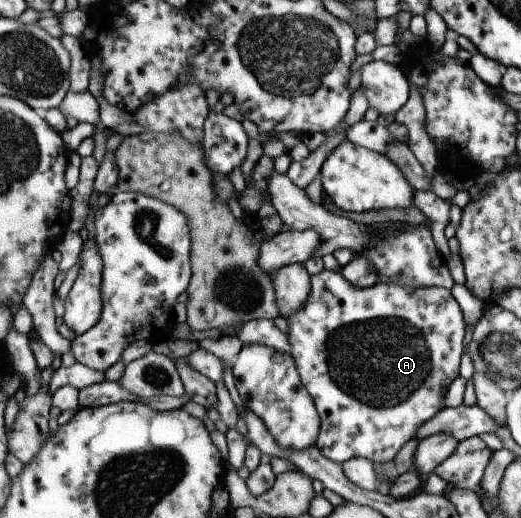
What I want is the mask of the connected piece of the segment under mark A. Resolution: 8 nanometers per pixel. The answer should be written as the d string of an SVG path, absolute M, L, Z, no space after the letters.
M323 270L317 275L312 275L312 294L308 298L308 304L302 306L296 314L290 314L287 321L289 327L290 344L292 344L292 355L299 367L304 386L307 386L308 392L315 399L316 408L322 422L322 430L316 446L322 451L322 455L339 464L345 463L353 458L363 458L376 462L390 462L398 456L402 447L416 438L420 426L431 421L444 406L444 397L448 394L449 386L460 377L460 360L466 352L466 318L455 294L442 287L414 288L414 286L400 286L394 282L388 284L376 284L372 288L356 288L344 278L341 270L338 272L328 272Z

